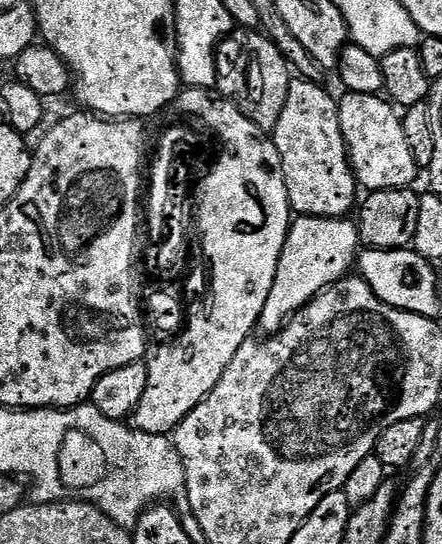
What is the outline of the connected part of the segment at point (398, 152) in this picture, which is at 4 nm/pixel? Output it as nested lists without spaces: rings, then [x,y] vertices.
[[[345,91],[343,93],[344,97],[339,97],[338,107],[340,110],[340,129],[344,135],[344,144],[348,148],[348,160],[352,164],[352,173],[356,176],[357,185],[361,189],[367,190],[369,193],[381,192],[382,190],[390,190],[391,188],[412,188],[415,185],[416,171],[418,171],[418,165],[414,154],[410,150],[410,142],[406,142],[406,134],[404,133],[404,121],[402,119],[401,113],[397,111],[395,107],[383,95],[373,94],[371,92],[350,92]]]

